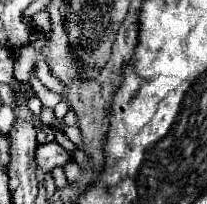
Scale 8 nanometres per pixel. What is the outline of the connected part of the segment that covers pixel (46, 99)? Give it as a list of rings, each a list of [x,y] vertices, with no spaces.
[[[31,77],[29,83],[32,85],[35,94],[40,99],[43,107],[53,109],[61,101],[62,97],[59,94],[44,87],[36,77]]]

